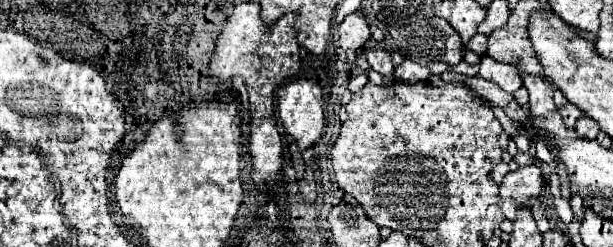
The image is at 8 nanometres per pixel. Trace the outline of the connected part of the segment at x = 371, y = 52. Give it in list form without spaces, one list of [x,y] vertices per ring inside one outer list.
[[[367,49],[365,57],[367,57],[371,69],[375,69],[377,73],[381,73],[381,75],[393,73],[393,63],[391,63],[391,57],[385,49]]]

